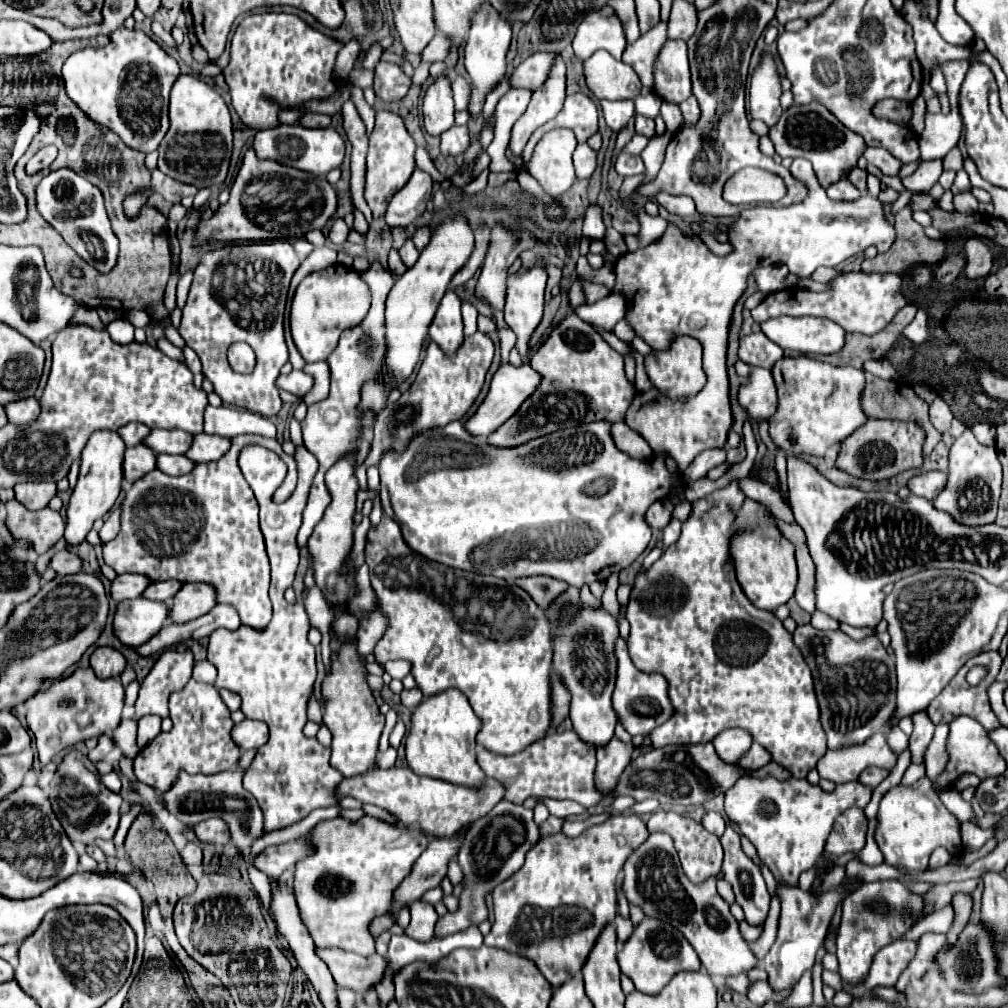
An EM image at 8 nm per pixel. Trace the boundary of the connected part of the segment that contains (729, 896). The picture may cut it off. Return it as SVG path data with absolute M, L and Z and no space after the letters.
M717 879L717 890L719 895L728 903L733 904L735 902L735 895L731 885L724 879Z

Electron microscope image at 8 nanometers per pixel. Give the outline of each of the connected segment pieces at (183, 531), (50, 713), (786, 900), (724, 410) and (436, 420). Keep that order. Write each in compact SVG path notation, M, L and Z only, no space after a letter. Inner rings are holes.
M241 434L231 438L231 448L225 456L221 456L215 462L197 464L189 474L183 476L167 476L159 470L153 470L145 474L139 482L131 486L127 492L127 498L123 500L121 508L121 532L111 542L105 542L103 546L103 560L107 566L111 566L117 574L141 574L149 578L151 582L159 580L179 580L179 582L205 582L215 588L217 604L233 606L241 618L243 624L253 628L265 628L271 618L271 600L267 596L269 590L269 560L265 554L265 542L263 534L259 530L259 504L255 500L253 490L247 486L243 474L237 466L239 450L247 444L261 444L281 457L287 464L289 472L273 495L276 503L284 502L297 486L297 468L293 462L293 456L289 456L281 450L279 442L275 438L263 438L253 434ZM169 512L169 518L163 518L161 514Z
M77 668L67 680L47 682L45 690L27 700L25 706L29 710L27 726L35 736L39 762L45 766L55 752L93 736L111 734L117 728L123 710L123 686L117 678L99 680L91 668Z
M779 886L779 896L781 896L781 918L779 918L777 940L765 956L769 986L777 992L793 990L801 974L813 968L815 954L825 940L831 916L835 912L835 904L843 898L843 894L829 890L823 896L813 896L811 892L803 892L801 888Z
M793 160L791 174L807 186L809 190L807 198L801 204L793 204L787 208L755 206L755 208L743 210L739 220L731 226L731 232L729 232L731 244L735 248L729 256L715 256L703 242L683 236L677 226L669 224L667 232L661 236L659 242L653 242L635 252L625 252L615 262L615 286L611 292L621 294L625 298L625 304L627 304L625 322L635 330L637 336L641 336L654 350L667 350L673 344L673 338L679 338L679 336L696 338L703 347L702 366L707 382L697 396L689 398L689 402L677 404L677 402L669 402L669 398L661 396L661 392L657 392L655 387L652 387L647 392L637 393L627 410L629 428L641 434L649 442L649 446L655 450L655 454L661 454L661 452L671 454L671 458L675 458L681 472L695 460L697 454L701 454L707 448L721 448L727 440L727 432L731 428L726 368L728 332L735 302L745 290L745 282L747 282L747 276L751 276L751 270L761 266L763 258L771 258L777 264L789 266L791 274L807 278L819 266L837 266L843 260L851 258L853 254L863 252L871 244L875 244L879 252L889 250L889 246L893 244L895 230L885 220L883 204L877 198L863 194L855 202L829 200L825 194L825 188L813 176L811 164L805 160Z
M475 332L473 336L465 336L459 350L451 356L441 352L437 342L429 340L423 364L421 364L415 380L413 380L409 392L405 392L397 404L393 404L393 406L387 404L385 410L381 410L377 416L371 452L367 456L365 464L355 469L355 476L360 489L367 488L367 466L377 464L381 454L387 448L405 450L407 440L413 438L415 432L421 432L421 430L433 428L433 426L443 426L443 424L449 424L453 420L461 420L465 416L465 412L469 410L469 406L475 402L475 398L479 396L479 392L483 388L485 374L491 366L493 354L495 354L493 340L481 332Z

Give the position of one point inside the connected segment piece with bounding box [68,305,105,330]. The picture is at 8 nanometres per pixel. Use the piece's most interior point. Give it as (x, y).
(86, 316)

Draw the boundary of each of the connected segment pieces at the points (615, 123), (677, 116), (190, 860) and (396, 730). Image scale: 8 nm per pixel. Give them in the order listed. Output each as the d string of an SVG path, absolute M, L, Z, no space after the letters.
M599 100L599 106L603 110L605 122L613 132L619 132L619 128L623 128L635 114L633 102L631 100L617 100L617 102L609 102L609 100Z
M663 102L663 106L661 106L661 118L665 120L669 132L677 132L681 128L681 124L683 124L683 116L681 116L679 106L671 104L671 102Z
M187 841L185 847L181 851L181 858L184 863L189 865L198 865L202 863L203 852L198 844Z
M398 719L396 725L394 726L390 737L389 737L389 745L395 749L397 749L404 736L406 735L406 726L405 724Z

